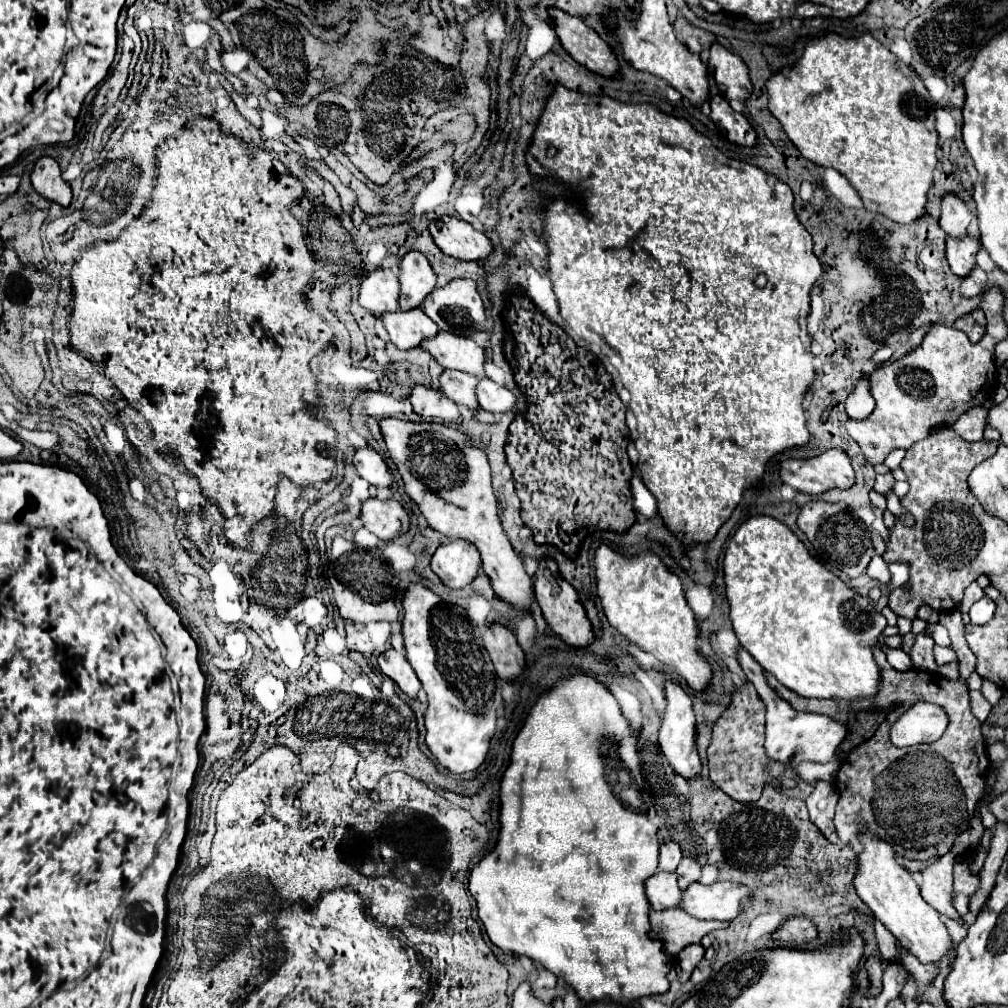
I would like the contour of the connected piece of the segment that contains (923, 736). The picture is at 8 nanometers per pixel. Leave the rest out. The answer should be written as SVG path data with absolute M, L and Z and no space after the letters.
M919 701L891 727L891 739L897 747L933 743L945 729L947 717L941 713L941 707Z

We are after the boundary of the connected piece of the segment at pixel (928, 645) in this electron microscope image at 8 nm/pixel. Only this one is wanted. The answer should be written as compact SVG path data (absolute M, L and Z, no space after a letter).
M919 633L917 639L915 639L915 645L911 649L911 661L917 669L923 669L923 671L937 671L937 663L935 663L935 655L933 655L933 647L935 647L935 641L929 633Z

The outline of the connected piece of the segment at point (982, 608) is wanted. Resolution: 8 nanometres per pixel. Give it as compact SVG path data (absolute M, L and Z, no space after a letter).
M985 595L977 603L971 605L969 617L973 625L985 625L989 619L993 619L993 613L995 613L995 601Z

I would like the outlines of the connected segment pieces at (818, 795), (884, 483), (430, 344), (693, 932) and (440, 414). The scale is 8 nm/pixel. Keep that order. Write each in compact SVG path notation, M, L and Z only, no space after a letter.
M819 783L817 789L807 797L807 809L809 809L809 819L821 829L821 833L831 841L837 843L837 831L833 825L833 813L837 805L837 789L829 783Z
M891 473L887 475L877 475L877 483L875 483L875 491L881 493L881 495L887 495L893 491L893 485L895 485L895 479Z
M439 331L439 335L433 339L425 339L421 347L429 351L445 369L457 369L475 377L485 377L485 351L469 337Z
M683 909L669 911L651 911L651 931L661 939L667 951L675 957L683 947L699 943L707 933L715 929L729 927L729 921L701 921Z
M421 385L415 387L409 401L413 405L413 411L421 417L433 417L433 419L453 423L453 425L461 423L459 407L433 387L421 387Z

